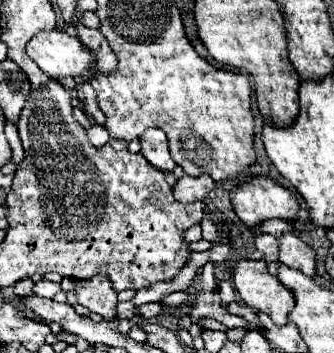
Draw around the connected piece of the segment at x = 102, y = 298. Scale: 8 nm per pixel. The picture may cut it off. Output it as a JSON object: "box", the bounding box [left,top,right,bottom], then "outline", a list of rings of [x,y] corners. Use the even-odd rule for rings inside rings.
{"box":[77,276,117,322],"outline":[[[93,276],[91,280],[77,282],[77,298],[79,304],[101,314],[107,322],[117,320],[117,294],[113,292],[107,276]]]}

